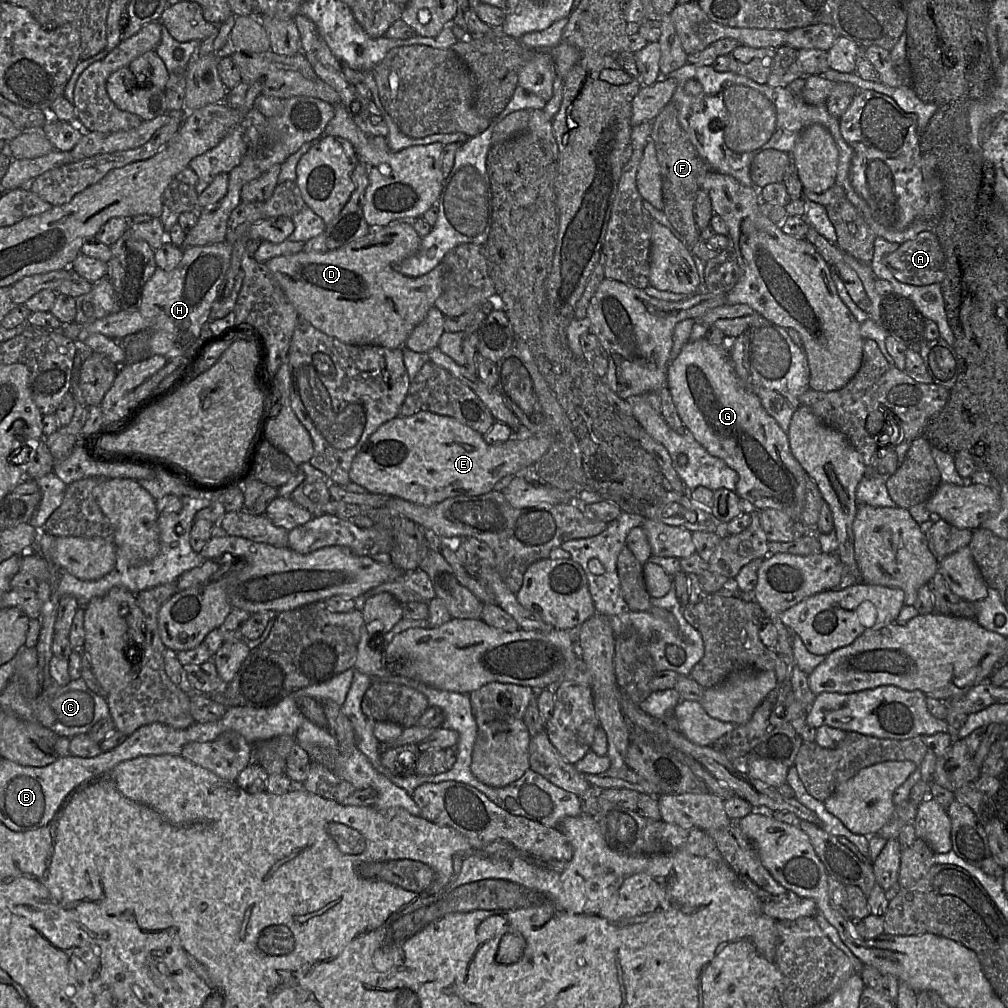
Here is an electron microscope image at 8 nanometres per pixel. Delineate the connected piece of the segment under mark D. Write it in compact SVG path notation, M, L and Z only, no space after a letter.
M394 221L386 226L372 227L364 237L338 249L323 253L300 251L274 257L265 264L299 316L318 330L348 345L397 349L405 347L407 338L424 320L443 290L442 263L419 277L405 276L395 270L395 265L417 253L421 239L410 222Z

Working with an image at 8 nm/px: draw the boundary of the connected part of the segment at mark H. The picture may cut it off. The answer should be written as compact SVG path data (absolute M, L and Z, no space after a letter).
M225 241L183 249L183 258L173 270L165 271L157 267L143 288L139 308L140 313L151 321L149 356L183 355L201 336L201 329L210 320L213 303L230 262L231 249Z

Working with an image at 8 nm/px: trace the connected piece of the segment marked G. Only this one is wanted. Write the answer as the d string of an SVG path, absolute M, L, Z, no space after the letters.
M707 338L688 341L679 355L668 365L667 386L672 394L682 423L711 455L723 459L739 476L736 494L749 508L781 510L796 520L806 502L808 473L790 450L787 433L771 417L759 397L737 375L730 357L729 346L713 345Z

